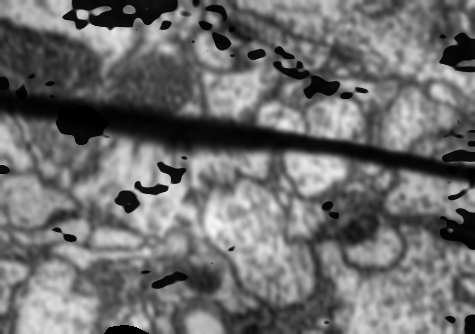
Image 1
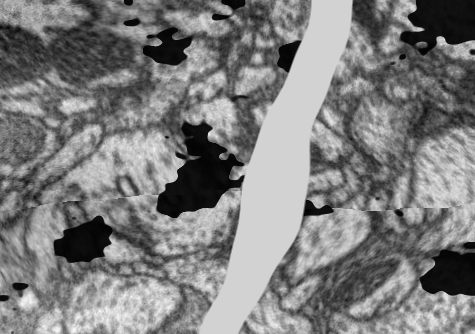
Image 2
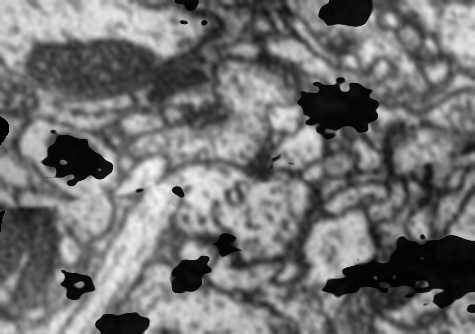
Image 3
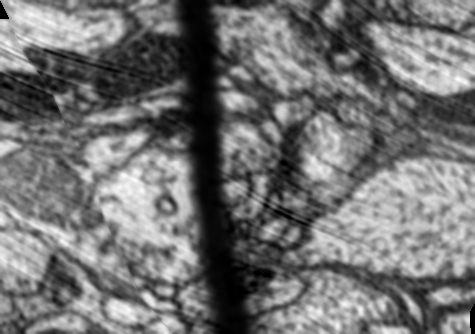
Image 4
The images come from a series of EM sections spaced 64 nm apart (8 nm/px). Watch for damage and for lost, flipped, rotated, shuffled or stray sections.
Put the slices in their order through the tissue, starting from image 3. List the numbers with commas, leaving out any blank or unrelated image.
3, 2, 4, 1

